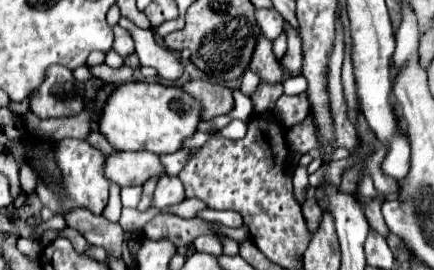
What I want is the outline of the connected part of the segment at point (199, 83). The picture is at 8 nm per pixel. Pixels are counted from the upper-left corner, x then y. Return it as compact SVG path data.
M197 79L197 81L185 83L183 89L189 91L189 95L197 97L203 103L205 119L207 117L215 117L215 115L227 115L235 107L233 93L225 85L217 85L217 83L211 83L211 81Z

